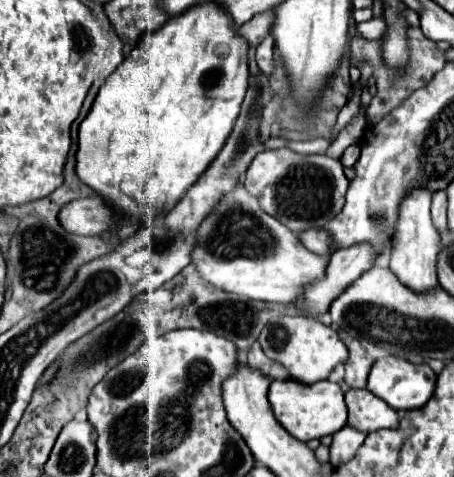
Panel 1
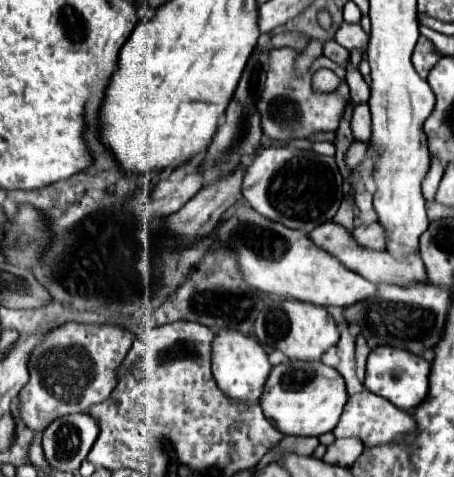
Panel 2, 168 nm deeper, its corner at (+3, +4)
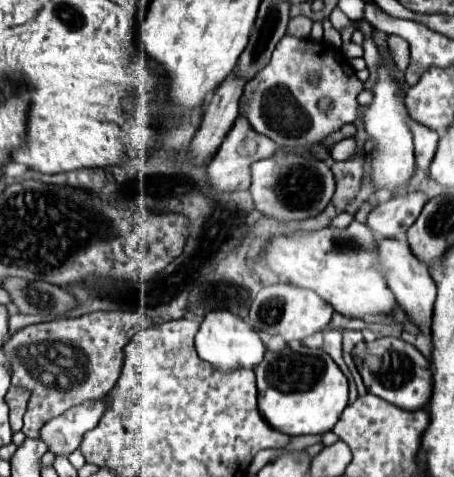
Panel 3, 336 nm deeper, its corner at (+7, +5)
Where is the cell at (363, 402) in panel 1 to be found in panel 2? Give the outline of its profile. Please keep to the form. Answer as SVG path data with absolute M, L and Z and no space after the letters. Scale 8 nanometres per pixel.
M359 392L355 396L349 396L343 416L339 420L339 424L335 426L333 434L335 438L359 438L365 446L365 450L371 450L375 446L383 446L383 444L395 444L401 436L407 436L411 432L417 430L417 422L409 412L399 410L397 406L393 406L389 400L373 394L373 392Z

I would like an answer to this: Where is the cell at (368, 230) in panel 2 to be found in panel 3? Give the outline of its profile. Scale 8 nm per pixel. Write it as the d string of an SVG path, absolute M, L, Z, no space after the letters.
M403 193L395 195L385 203L379 203L371 209L367 215L367 227L373 231L373 235L383 237L401 237L407 233L407 229L413 225L413 221L419 217L423 205L425 205L423 193Z

